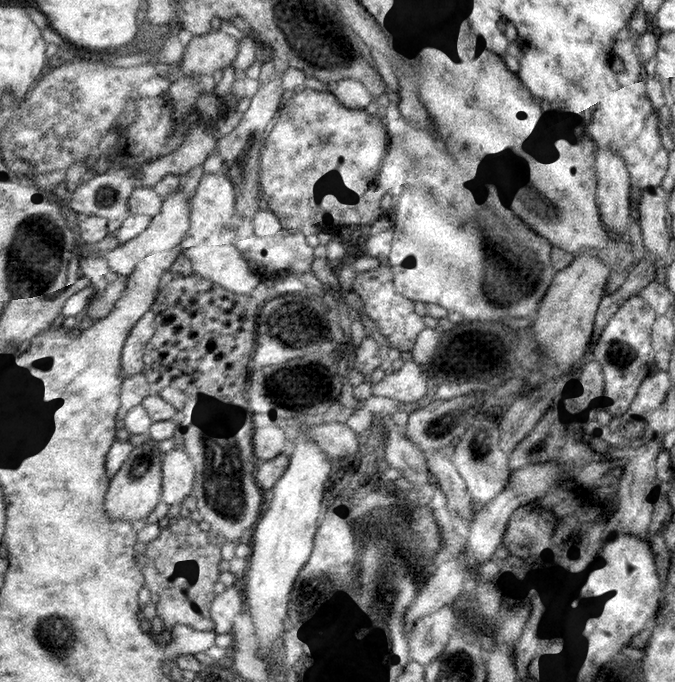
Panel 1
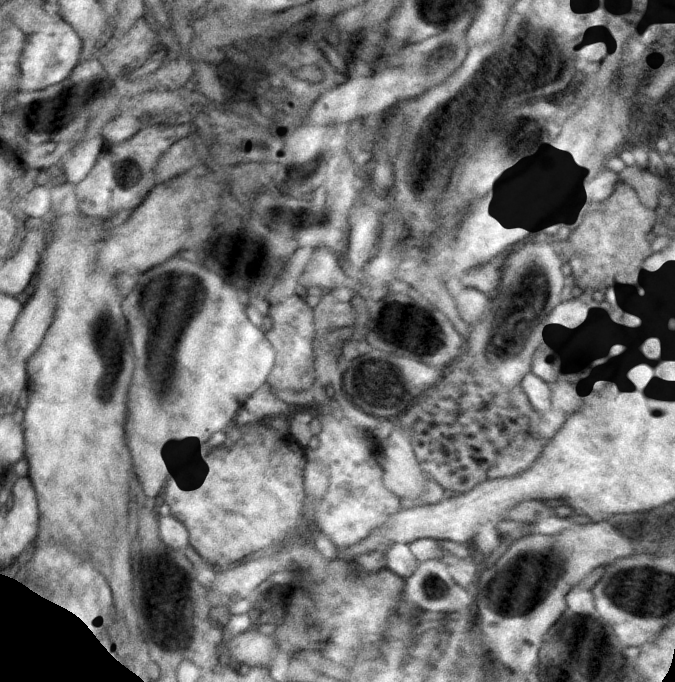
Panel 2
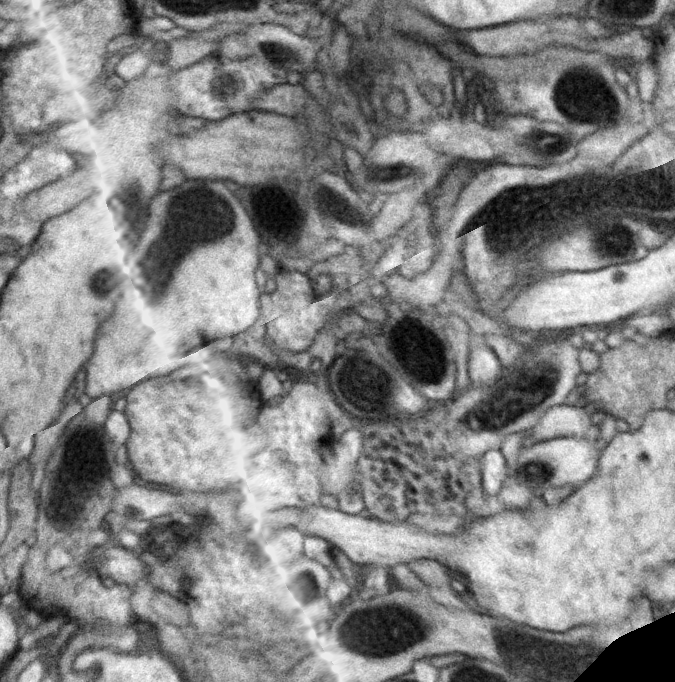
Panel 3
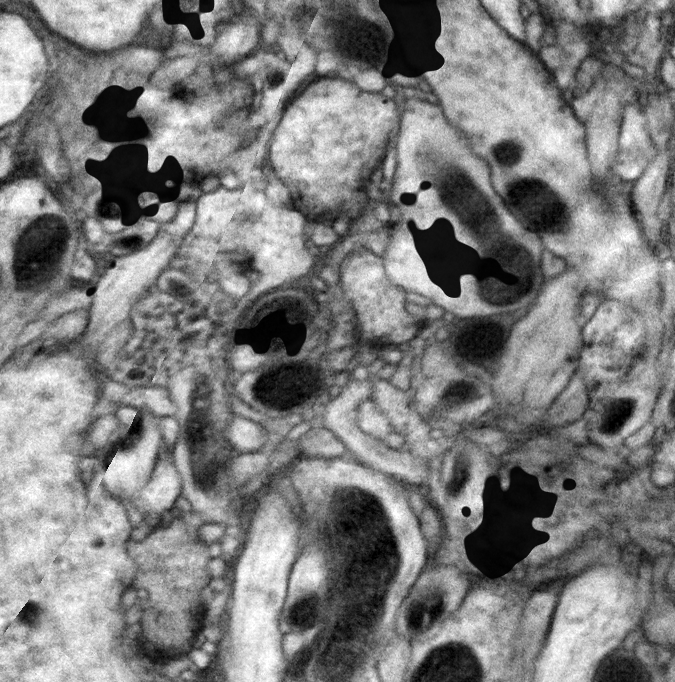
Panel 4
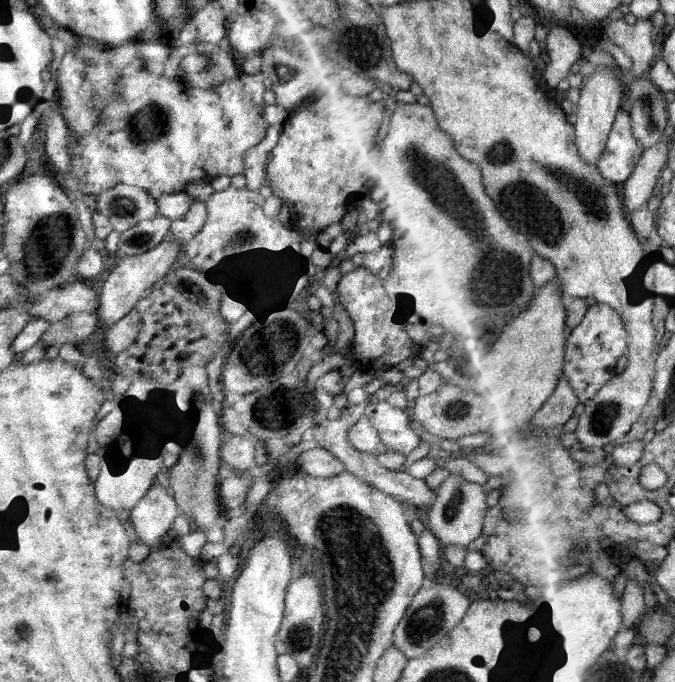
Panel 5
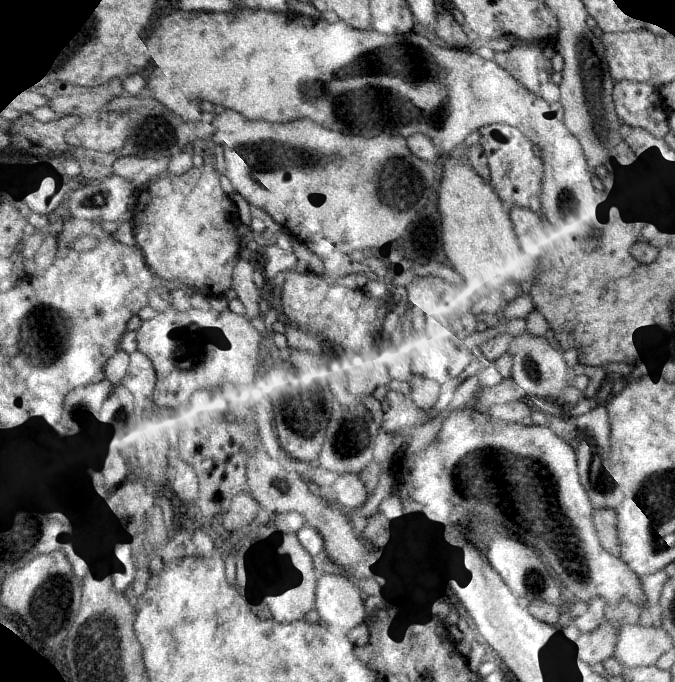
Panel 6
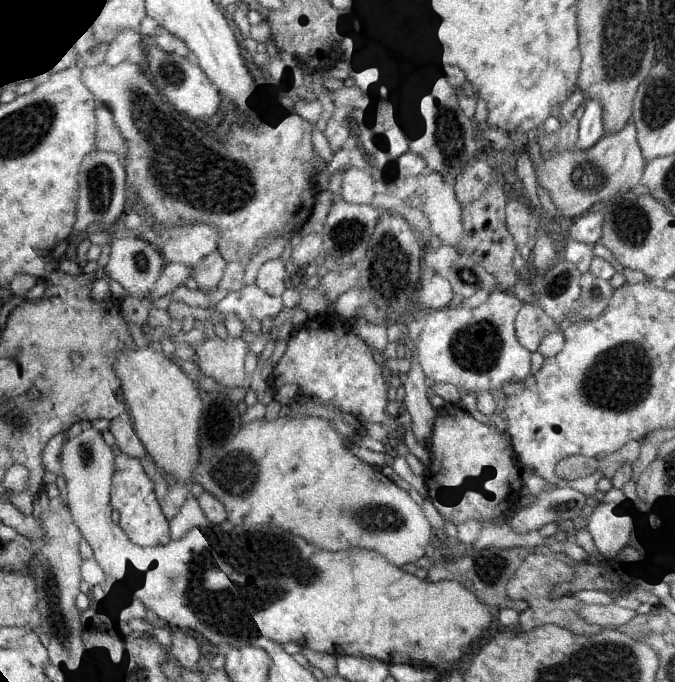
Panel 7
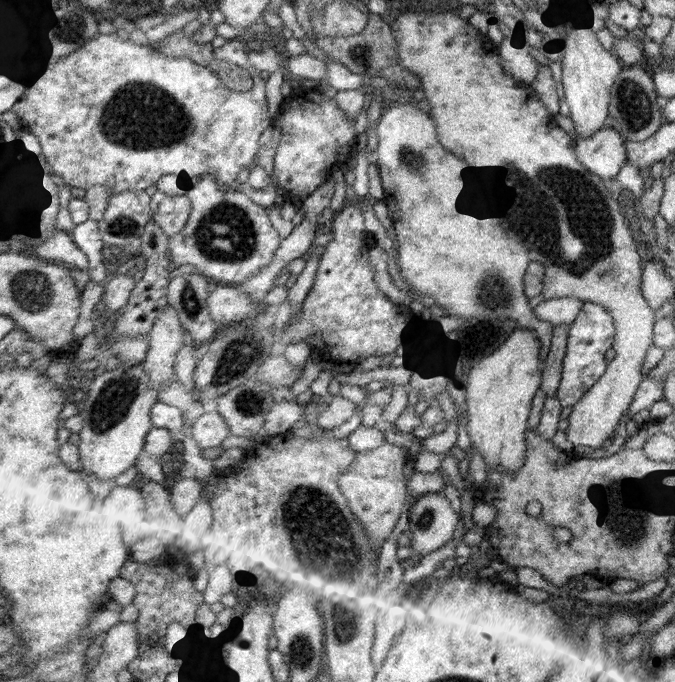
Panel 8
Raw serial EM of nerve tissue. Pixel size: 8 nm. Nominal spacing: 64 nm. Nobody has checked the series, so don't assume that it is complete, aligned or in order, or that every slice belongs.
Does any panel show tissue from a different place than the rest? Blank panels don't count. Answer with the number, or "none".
none

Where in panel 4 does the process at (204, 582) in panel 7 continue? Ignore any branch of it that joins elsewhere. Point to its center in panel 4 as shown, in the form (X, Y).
(497, 90)

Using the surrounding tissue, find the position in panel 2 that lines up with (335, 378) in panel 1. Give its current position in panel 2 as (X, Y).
(374, 316)

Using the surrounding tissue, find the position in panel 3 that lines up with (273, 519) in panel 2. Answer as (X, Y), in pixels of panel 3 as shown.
(211, 466)

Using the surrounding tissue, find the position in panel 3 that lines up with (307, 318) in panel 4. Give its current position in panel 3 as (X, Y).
(352, 364)

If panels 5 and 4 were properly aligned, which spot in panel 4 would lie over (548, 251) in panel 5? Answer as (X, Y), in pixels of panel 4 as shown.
(558, 249)

